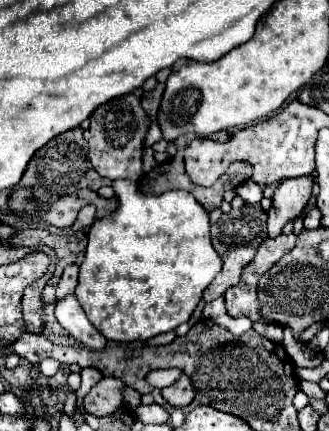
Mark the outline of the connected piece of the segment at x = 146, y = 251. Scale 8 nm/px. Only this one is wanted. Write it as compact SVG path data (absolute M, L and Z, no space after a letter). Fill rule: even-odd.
M118 179L112 183L114 187L114 193L118 197L118 207L116 211L112 211L108 217L102 217L102 219L96 219L90 227L90 233L88 233L88 244L84 252L84 261L80 265L80 281L78 281L78 287L76 287L76 299L78 303L82 305L82 309L86 311L88 319L92 321L92 325L108 339L108 341L115 341L118 343L130 343L132 341L146 341L148 337L152 335L158 335L166 333L166 331L174 331L178 325L186 323L190 319L190 315L194 313L198 301L202 299L202 293L204 289L208 287L208 283L218 275L218 271L222 269L222 261L218 257L218 253L214 251L212 243L210 243L210 223L208 223L208 213L204 207L200 207L200 203L196 203L196 199L192 199L192 193L188 191L168 191L168 193L162 193L162 195L146 195L138 189L138 185L134 181L128 181L128 179ZM120 297L160 297L160 305L154 305L156 301L154 299L120 299ZM156 307L160 309L160 325L156 323L156 319L152 319L154 315L150 311L156 311Z

